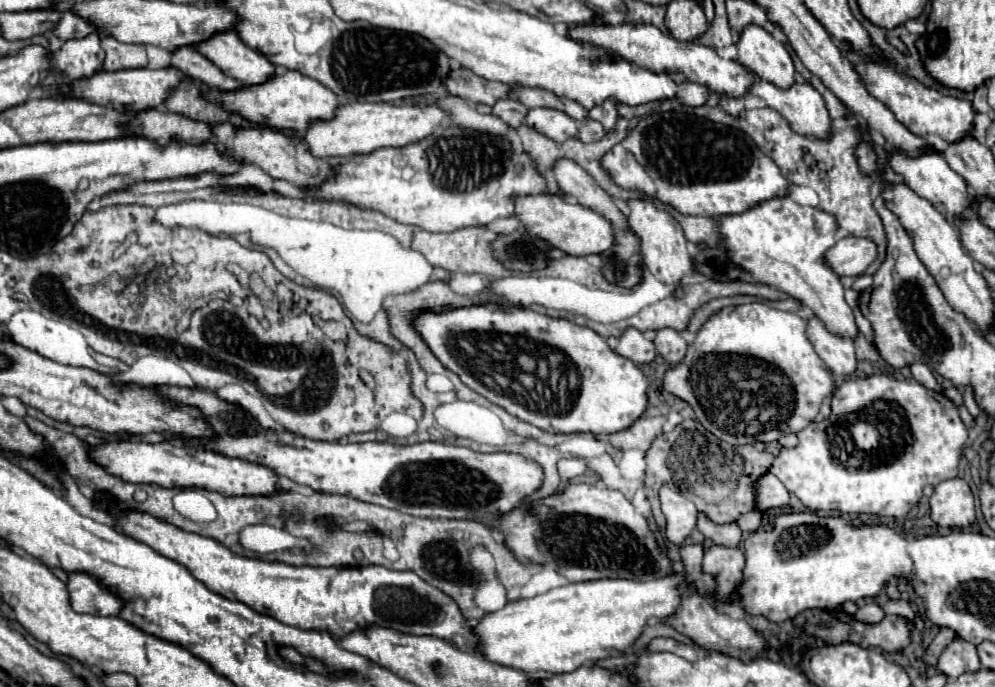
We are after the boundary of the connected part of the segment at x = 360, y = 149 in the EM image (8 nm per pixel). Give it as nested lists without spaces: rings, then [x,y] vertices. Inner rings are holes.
[[[344,103],[334,111],[330,121],[310,121],[302,137],[308,151],[314,157],[336,157],[336,155],[358,155],[372,153],[380,147],[402,147],[412,141],[420,141],[434,133],[440,123],[446,123],[448,113],[436,105],[410,105],[410,103]]]

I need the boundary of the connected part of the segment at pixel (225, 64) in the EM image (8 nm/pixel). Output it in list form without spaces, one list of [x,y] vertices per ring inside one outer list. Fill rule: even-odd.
[[[236,31],[214,33],[210,39],[200,41],[200,45],[192,45],[192,49],[242,85],[264,83],[274,75],[274,65],[254,49],[246,47]]]

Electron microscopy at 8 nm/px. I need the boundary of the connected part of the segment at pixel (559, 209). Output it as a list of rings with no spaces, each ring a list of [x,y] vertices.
[[[540,193],[540,195],[526,195],[526,197],[512,197],[514,201],[514,217],[520,221],[520,225],[530,233],[536,235],[538,239],[548,241],[552,247],[562,249],[568,255],[592,255],[592,253],[602,253],[606,251],[612,241],[614,233],[612,227],[604,217],[594,213],[592,209],[584,209],[582,205],[576,205],[570,197],[558,197],[550,193]]]

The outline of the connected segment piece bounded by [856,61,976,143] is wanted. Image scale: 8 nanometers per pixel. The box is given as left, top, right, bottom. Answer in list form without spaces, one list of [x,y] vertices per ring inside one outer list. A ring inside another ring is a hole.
[[[870,61],[870,63],[856,65],[856,71],[864,77],[868,91],[876,99],[880,99],[884,105],[888,105],[888,109],[892,109],[896,119],[902,125],[906,125],[912,133],[916,133],[916,135],[938,135],[946,143],[956,143],[956,141],[962,141],[964,137],[970,135],[970,131],[974,127],[974,115],[976,115],[970,101],[948,97],[948,95],[942,95],[936,89],[928,89],[922,83],[912,81],[912,77],[904,77],[904,73],[896,71],[888,63],[872,63]]]

